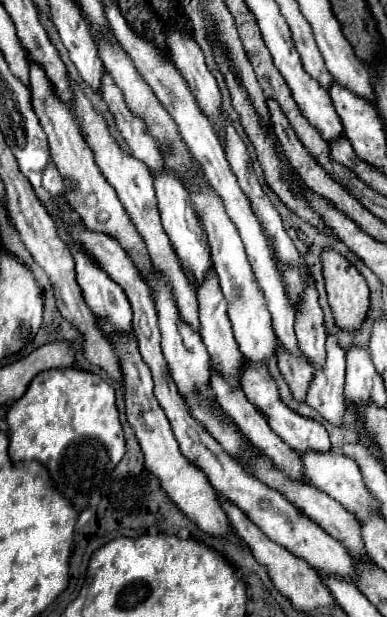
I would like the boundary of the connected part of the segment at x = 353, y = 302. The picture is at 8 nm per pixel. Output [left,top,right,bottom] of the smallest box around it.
[321,247,369,329]

